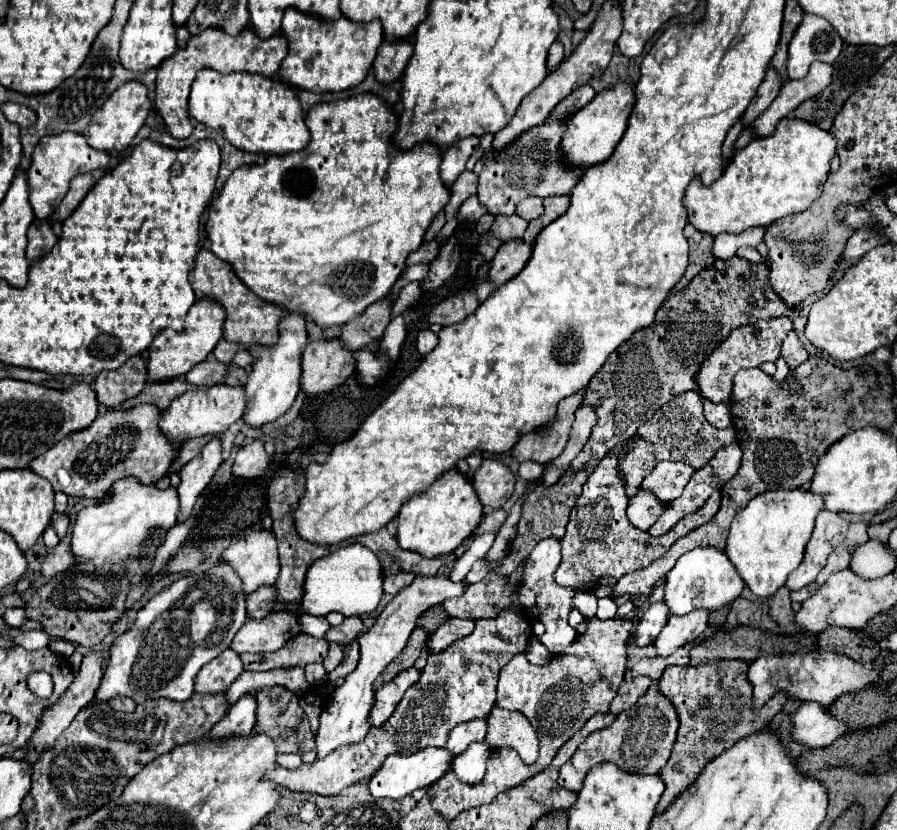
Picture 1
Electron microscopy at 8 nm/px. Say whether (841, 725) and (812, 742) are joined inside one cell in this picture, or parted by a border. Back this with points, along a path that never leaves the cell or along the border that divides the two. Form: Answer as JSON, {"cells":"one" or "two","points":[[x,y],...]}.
{"cells":"one","points":[[825,728]]}

